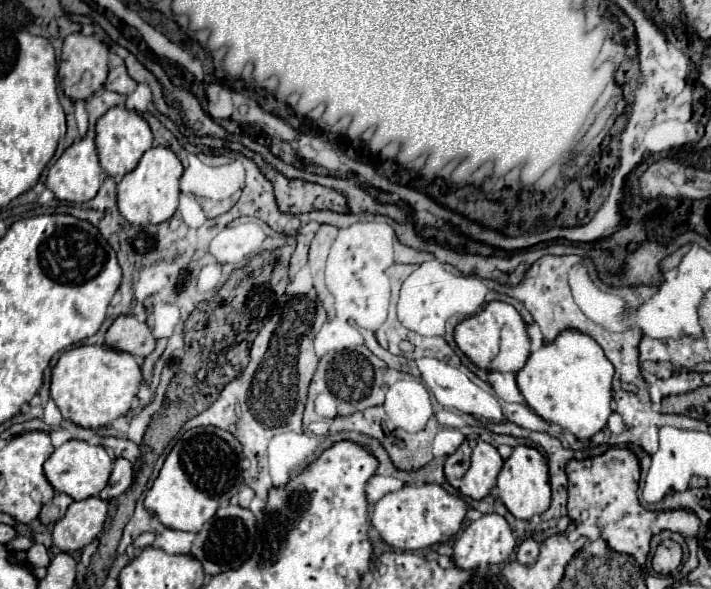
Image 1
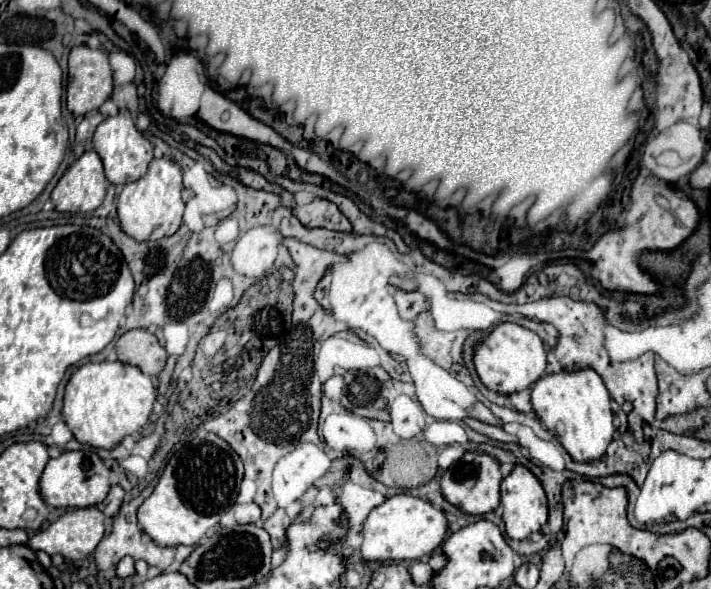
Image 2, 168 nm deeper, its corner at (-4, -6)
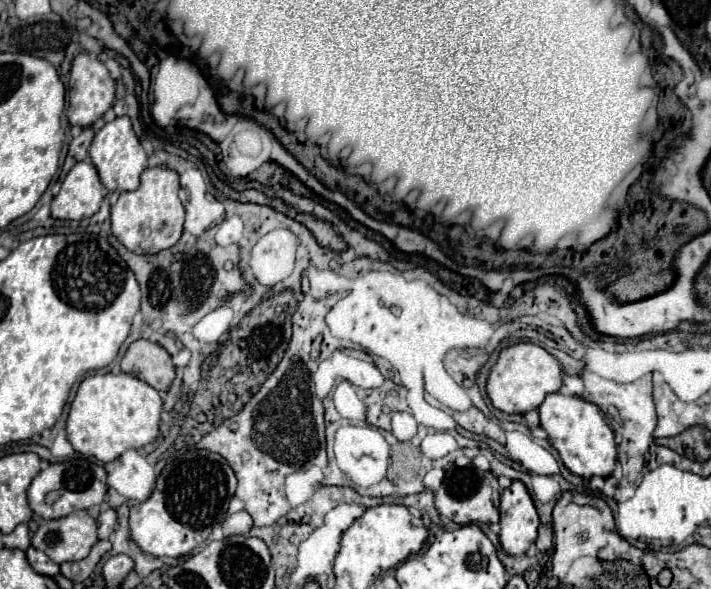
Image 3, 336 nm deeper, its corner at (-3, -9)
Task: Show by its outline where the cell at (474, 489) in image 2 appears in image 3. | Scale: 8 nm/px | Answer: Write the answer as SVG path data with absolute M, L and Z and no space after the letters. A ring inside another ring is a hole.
M475 466L455 468L445 474L445 480L435 494L435 508L439 516L455 524L495 524L499 522L499 484L491 472L483 472Z

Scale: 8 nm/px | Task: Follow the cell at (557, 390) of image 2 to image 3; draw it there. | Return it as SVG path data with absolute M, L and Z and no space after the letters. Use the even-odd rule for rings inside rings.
M557 392L545 398L545 402L539 406L539 416L541 428L549 434L549 442L559 452L561 462L571 474L577 474L581 478L609 478L613 474L617 460L613 430L607 426L603 414L599 412L599 408L595 408L595 404Z

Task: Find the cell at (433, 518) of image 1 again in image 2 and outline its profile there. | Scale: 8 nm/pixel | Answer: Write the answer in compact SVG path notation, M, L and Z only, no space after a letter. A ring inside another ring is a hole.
M412 495L388 497L382 505L372 509L364 521L364 543L360 545L362 557L370 561L408 561L422 559L434 553L448 533L448 519L442 509L436 509L430 501Z

